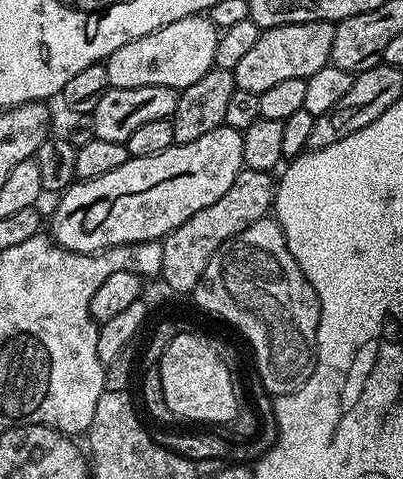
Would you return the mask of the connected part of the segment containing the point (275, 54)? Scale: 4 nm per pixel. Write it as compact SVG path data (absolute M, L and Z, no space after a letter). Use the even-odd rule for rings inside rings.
M299 22L289 26L269 26L261 29L258 40L235 68L236 88L261 94L266 88L282 80L303 78L307 80L318 68L332 61L335 25L331 22Z

